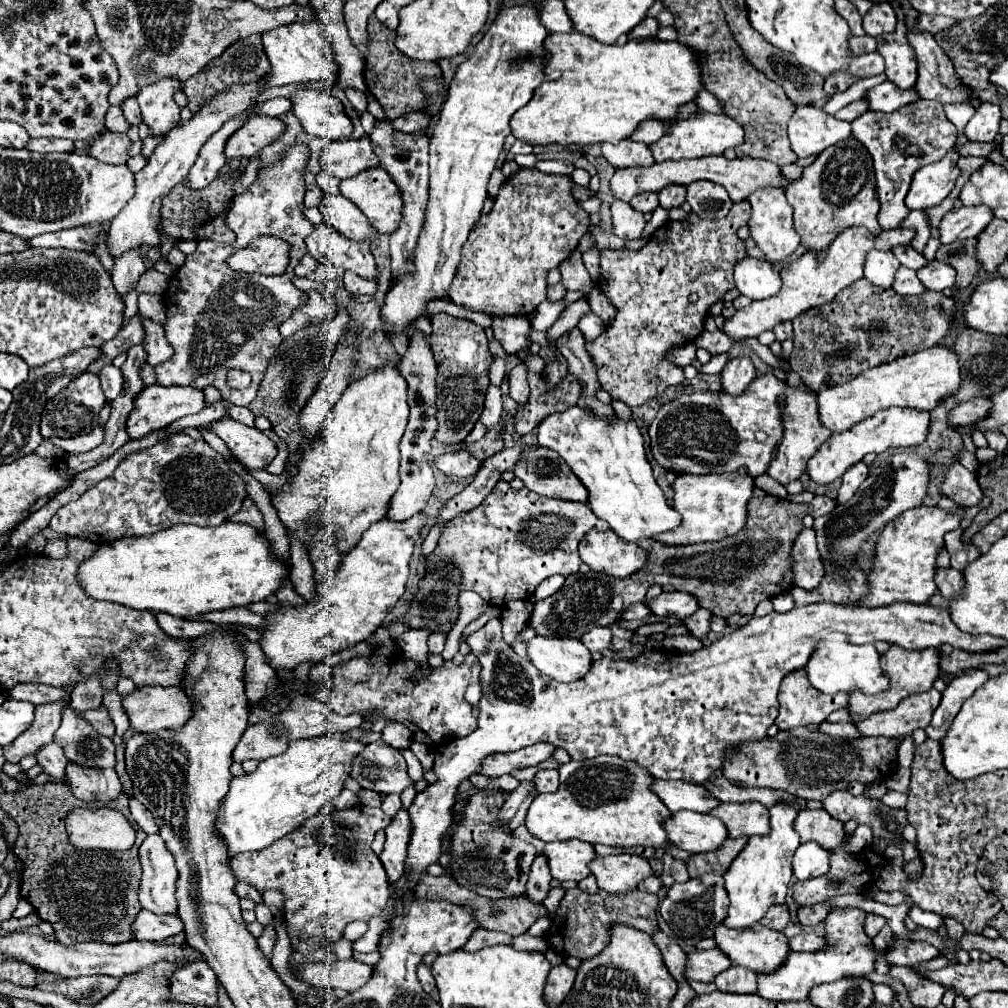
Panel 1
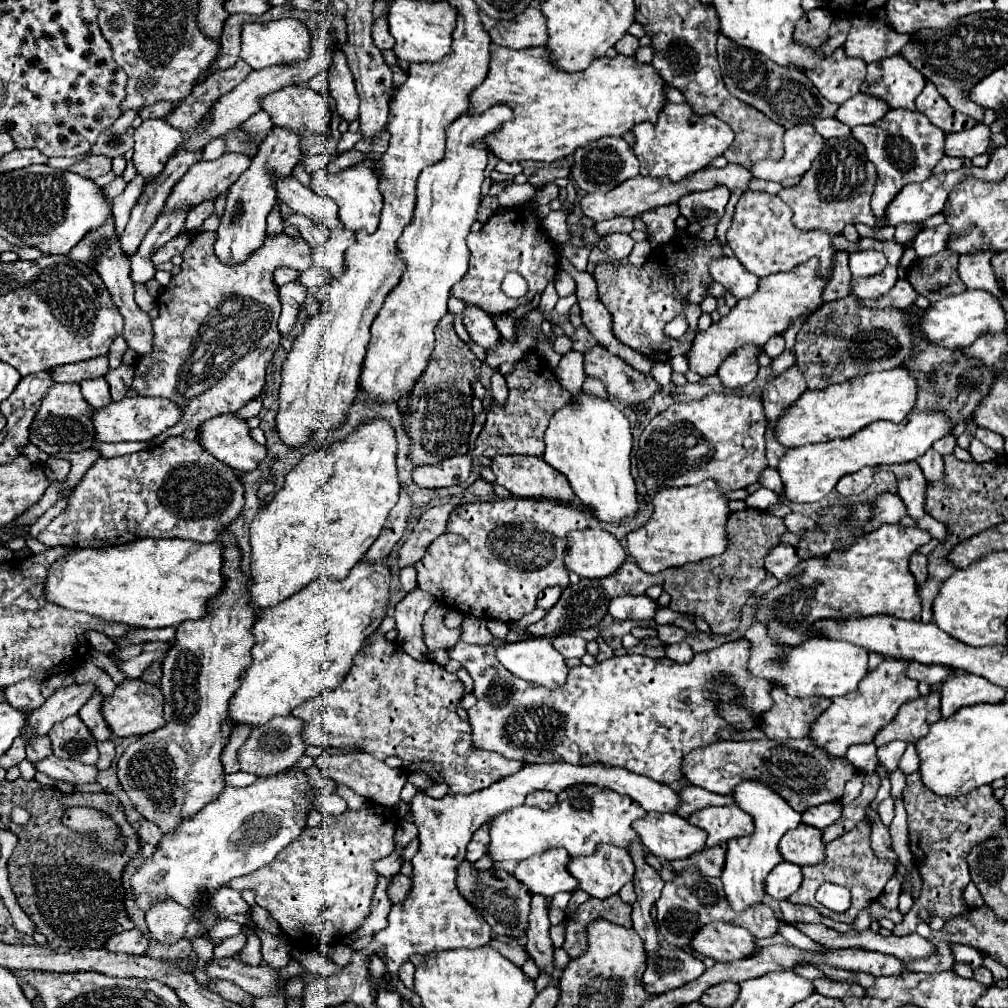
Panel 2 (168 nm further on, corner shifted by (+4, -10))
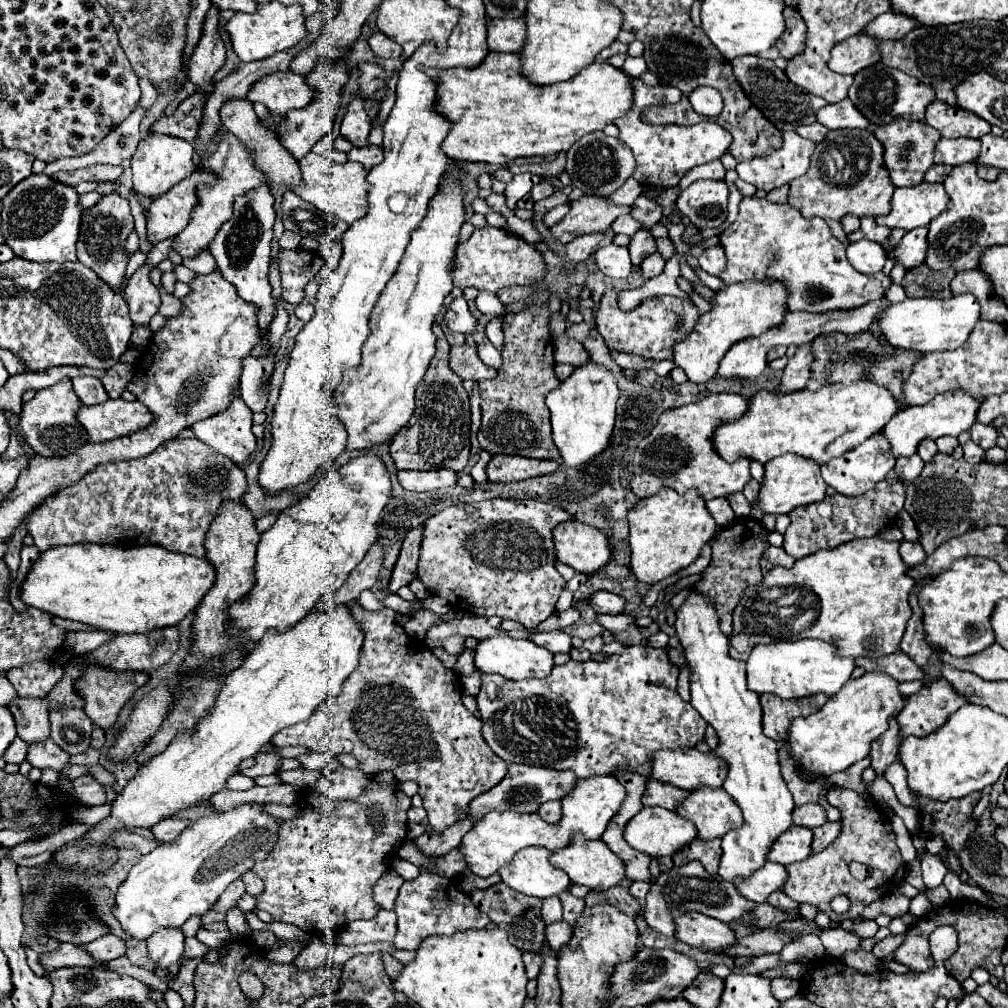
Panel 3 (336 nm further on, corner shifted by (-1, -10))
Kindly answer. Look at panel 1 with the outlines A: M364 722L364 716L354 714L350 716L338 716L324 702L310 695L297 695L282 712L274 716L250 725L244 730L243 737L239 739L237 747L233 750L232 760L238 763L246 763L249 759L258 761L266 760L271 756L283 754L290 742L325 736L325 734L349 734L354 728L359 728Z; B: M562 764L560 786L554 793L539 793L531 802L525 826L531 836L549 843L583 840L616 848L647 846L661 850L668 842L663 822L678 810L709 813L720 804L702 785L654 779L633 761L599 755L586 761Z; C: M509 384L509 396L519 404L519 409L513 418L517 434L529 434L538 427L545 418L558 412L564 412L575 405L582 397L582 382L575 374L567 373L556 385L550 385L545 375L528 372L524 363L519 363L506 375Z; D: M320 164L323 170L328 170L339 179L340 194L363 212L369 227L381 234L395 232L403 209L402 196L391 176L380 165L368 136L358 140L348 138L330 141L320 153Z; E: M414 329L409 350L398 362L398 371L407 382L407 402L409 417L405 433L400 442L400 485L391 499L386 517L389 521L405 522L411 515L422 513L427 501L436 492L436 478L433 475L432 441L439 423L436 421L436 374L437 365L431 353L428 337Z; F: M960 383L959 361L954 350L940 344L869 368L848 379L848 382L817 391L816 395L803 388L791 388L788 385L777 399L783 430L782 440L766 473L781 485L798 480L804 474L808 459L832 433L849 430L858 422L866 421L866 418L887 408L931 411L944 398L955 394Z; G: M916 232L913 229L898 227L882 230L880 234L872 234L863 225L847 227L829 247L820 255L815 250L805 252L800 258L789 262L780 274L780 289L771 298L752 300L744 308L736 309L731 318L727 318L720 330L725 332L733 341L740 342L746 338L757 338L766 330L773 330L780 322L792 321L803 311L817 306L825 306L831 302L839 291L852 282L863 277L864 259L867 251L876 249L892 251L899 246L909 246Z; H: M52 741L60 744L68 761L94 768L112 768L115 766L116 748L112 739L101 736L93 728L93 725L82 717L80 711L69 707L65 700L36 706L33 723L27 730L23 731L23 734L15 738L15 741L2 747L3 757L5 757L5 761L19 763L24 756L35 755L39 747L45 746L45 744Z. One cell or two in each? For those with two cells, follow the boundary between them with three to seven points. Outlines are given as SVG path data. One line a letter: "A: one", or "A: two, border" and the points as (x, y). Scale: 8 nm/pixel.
A: one
B: two, border (653, 778), (648, 785), (650, 791), (671, 813)
C: two, border (528, 372), (526, 375), (529, 389), (528, 398), (519, 405)
D: two, border (379, 165), (363, 169), (359, 173), (343, 178), (340, 181)
E: one
F: two, border (816, 395), (818, 421), (832, 432)
G: one
H: two, border (68, 705), (62, 711), (60, 724), (54, 731), (54, 740)

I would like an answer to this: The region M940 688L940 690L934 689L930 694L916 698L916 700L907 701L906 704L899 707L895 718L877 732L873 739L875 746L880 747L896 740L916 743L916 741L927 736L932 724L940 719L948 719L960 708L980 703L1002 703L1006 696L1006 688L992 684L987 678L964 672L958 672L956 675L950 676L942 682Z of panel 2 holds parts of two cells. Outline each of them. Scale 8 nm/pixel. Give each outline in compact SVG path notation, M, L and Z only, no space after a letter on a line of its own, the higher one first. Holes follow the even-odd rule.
M964 672L950 676L940 688L942 719L948 719L965 706L1002 703L1006 696L1006 688L992 684L987 678Z
M934 689L930 694L899 707L895 718L877 732L873 742L878 747L896 740L916 743L927 736L932 724L940 719L940 691Z

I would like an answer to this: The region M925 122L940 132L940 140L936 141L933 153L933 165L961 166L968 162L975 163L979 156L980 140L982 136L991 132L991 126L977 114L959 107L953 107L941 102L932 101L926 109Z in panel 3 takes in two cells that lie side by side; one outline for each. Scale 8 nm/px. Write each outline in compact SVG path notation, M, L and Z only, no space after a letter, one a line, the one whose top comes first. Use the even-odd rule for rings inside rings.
M932 101L926 109L925 122L947 139L979 139L991 132L991 126L977 114L959 107Z
M940 137L936 141L933 153L933 165L961 166L975 163L979 156L980 140L969 138L947 139Z

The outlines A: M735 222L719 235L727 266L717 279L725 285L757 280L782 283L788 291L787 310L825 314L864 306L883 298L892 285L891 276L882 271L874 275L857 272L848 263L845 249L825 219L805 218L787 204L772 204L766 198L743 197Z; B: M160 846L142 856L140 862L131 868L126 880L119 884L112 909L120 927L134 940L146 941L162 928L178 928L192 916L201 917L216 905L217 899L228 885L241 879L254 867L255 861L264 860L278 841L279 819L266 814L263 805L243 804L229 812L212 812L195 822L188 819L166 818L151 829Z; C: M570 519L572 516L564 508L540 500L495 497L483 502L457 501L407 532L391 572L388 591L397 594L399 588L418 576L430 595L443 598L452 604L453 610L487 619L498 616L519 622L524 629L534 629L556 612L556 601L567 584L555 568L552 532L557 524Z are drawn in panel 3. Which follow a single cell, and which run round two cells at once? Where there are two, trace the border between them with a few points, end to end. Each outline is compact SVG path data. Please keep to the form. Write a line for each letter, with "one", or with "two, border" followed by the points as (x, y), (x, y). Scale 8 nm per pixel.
A: one
B: two, border (193, 822), (171, 841), (161, 843)
C: two, border (423, 525), (416, 565), (417, 575)

